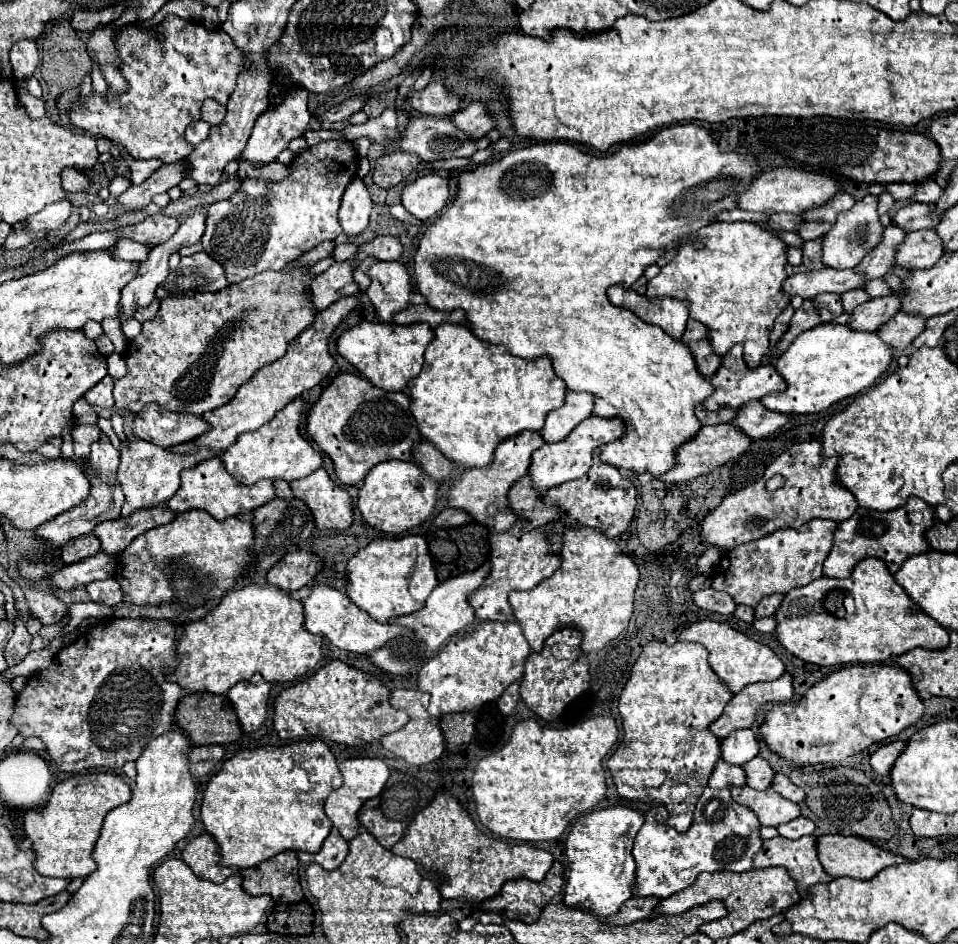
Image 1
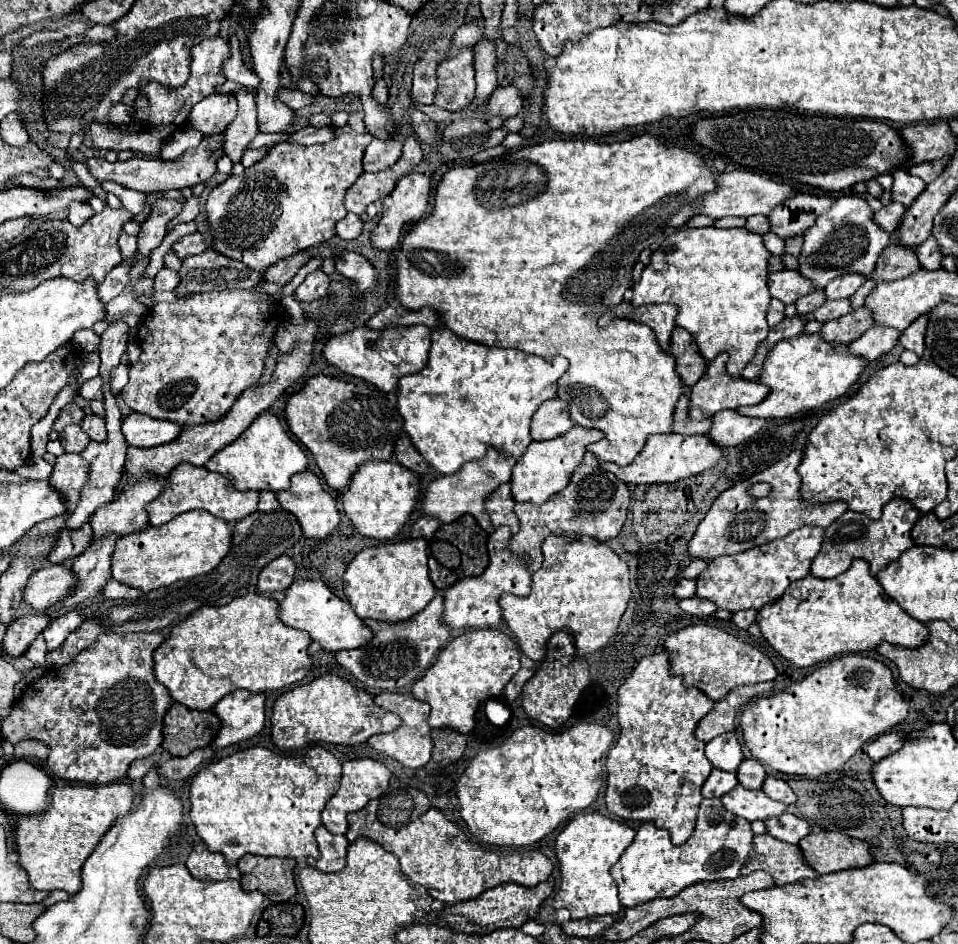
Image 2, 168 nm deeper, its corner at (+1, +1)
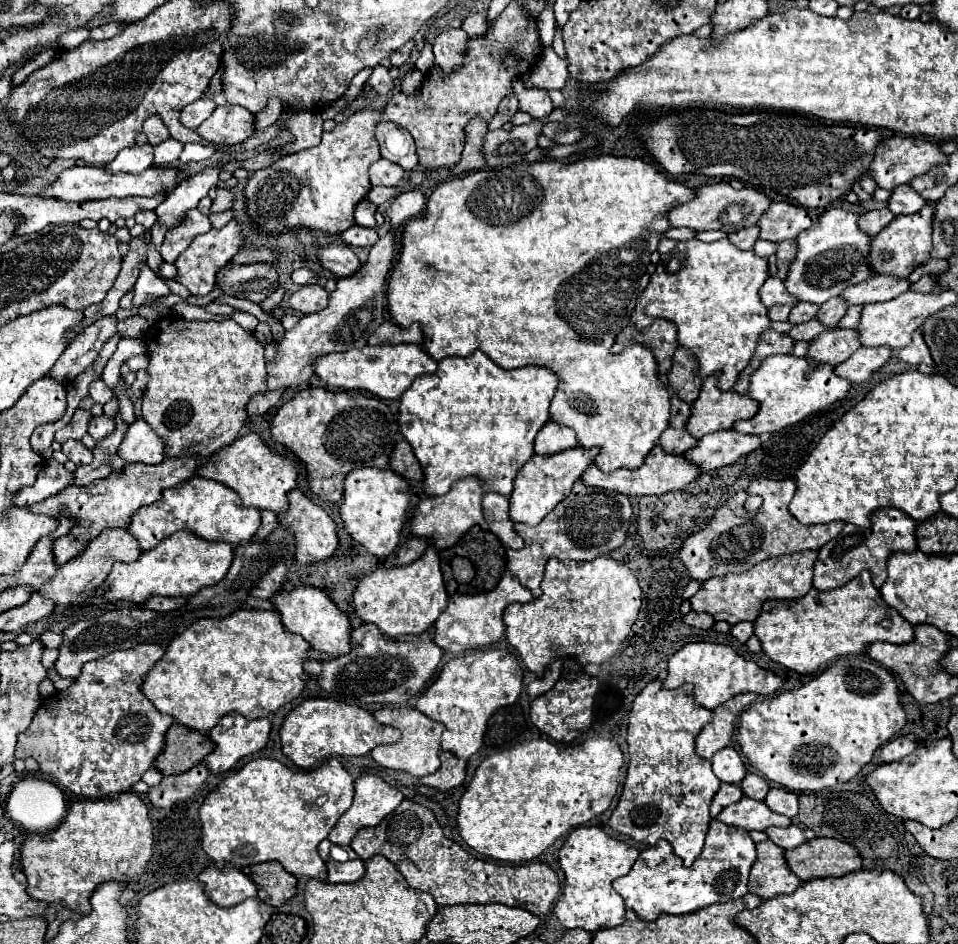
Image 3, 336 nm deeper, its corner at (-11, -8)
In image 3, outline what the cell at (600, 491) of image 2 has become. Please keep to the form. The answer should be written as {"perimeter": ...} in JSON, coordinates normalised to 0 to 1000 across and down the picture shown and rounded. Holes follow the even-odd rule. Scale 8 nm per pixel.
{"perimeter":[[[603,510],[595,524],[585,531],[580,539],[574,541],[562,556],[537,556],[537,563],[547,571],[547,579],[543,584],[530,584],[530,603],[547,622],[555,626],[557,632],[564,632],[564,615],[568,609],[568,599],[574,590],[580,590],[582,594],[618,594],[633,588],[651,575],[658,548],[660,535],[656,526],[630,518],[610,516]]]}

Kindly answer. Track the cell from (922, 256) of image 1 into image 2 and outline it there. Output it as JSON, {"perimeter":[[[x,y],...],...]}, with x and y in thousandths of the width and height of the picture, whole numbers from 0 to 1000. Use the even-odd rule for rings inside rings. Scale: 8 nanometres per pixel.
{"perimeter":[[[929,258],[925,265],[921,265],[921,271],[914,278],[912,297],[937,297],[960,284],[962,282],[954,263],[946,263],[944,258]]]}

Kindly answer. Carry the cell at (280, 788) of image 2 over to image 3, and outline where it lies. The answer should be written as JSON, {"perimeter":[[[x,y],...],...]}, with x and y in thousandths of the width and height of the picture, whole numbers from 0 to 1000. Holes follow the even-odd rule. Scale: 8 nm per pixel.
{"perimeter":[[[263,804],[242,823],[236,823],[228,836],[213,846],[209,855],[211,899],[219,910],[242,914],[248,921],[257,918],[255,925],[269,940],[269,952],[284,961],[294,961],[309,946],[309,929],[317,927],[340,933],[340,914],[332,906],[332,893],[342,887],[355,863],[367,853],[367,829],[367,821],[351,804],[342,804],[322,817],[307,817],[286,804]]]}

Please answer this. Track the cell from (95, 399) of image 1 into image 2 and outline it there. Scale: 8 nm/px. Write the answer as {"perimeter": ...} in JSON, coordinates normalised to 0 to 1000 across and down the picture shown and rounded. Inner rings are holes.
{"perimeter":[[[100,398],[84,409],[84,419],[90,424],[106,424],[106,400]]]}

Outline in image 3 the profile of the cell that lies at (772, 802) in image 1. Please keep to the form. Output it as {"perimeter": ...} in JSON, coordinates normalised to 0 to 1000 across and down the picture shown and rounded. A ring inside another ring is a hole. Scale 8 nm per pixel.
{"perimeter":[[[775,844],[775,849],[758,855],[749,865],[747,870],[754,870],[758,874],[764,874],[764,876],[772,876],[772,878],[779,878],[779,880],[797,880],[806,874],[810,876],[823,876],[825,874],[825,868],[818,865],[818,863],[810,863],[806,861],[797,849],[787,849],[787,846],[781,846],[781,844]]]}

